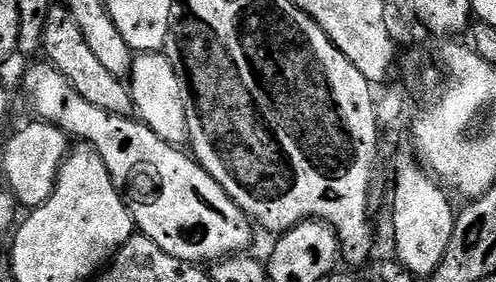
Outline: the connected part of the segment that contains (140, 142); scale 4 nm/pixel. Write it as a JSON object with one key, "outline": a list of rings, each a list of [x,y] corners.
{"outline":[[[41,62],[27,70],[24,86],[41,121],[58,126],[69,137],[89,143],[98,150],[110,171],[115,188],[121,191],[137,231],[157,243],[170,257],[191,264],[213,264],[249,249],[247,247],[252,242],[254,226],[248,214],[233,197],[222,190],[215,175],[201,167],[189,153],[158,138],[152,128],[135,117],[110,114],[91,105],[64,75],[47,62]]]}

